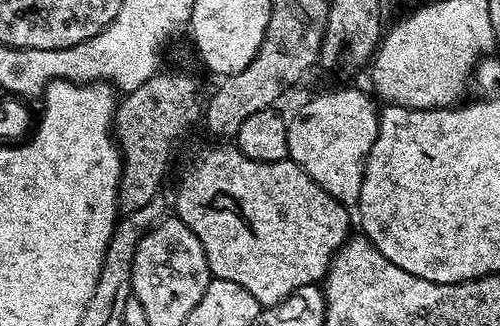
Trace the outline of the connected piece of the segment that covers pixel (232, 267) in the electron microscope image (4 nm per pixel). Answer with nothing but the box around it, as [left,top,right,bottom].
[173,144,353,308]

